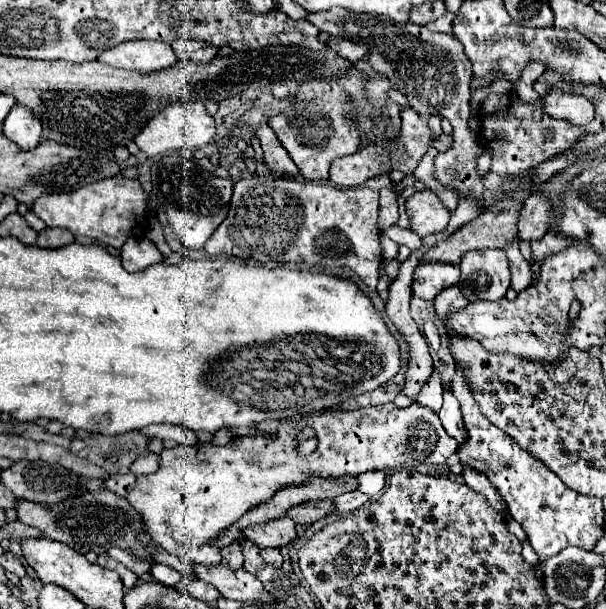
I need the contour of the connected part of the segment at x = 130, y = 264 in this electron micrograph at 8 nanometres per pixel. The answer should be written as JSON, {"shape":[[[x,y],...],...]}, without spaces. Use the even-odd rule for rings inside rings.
{"shape":[[[131,237],[121,249],[121,261],[127,271],[143,271],[149,265],[161,263],[163,255],[155,247],[155,243],[149,241],[147,237],[141,237],[141,239]]]}

